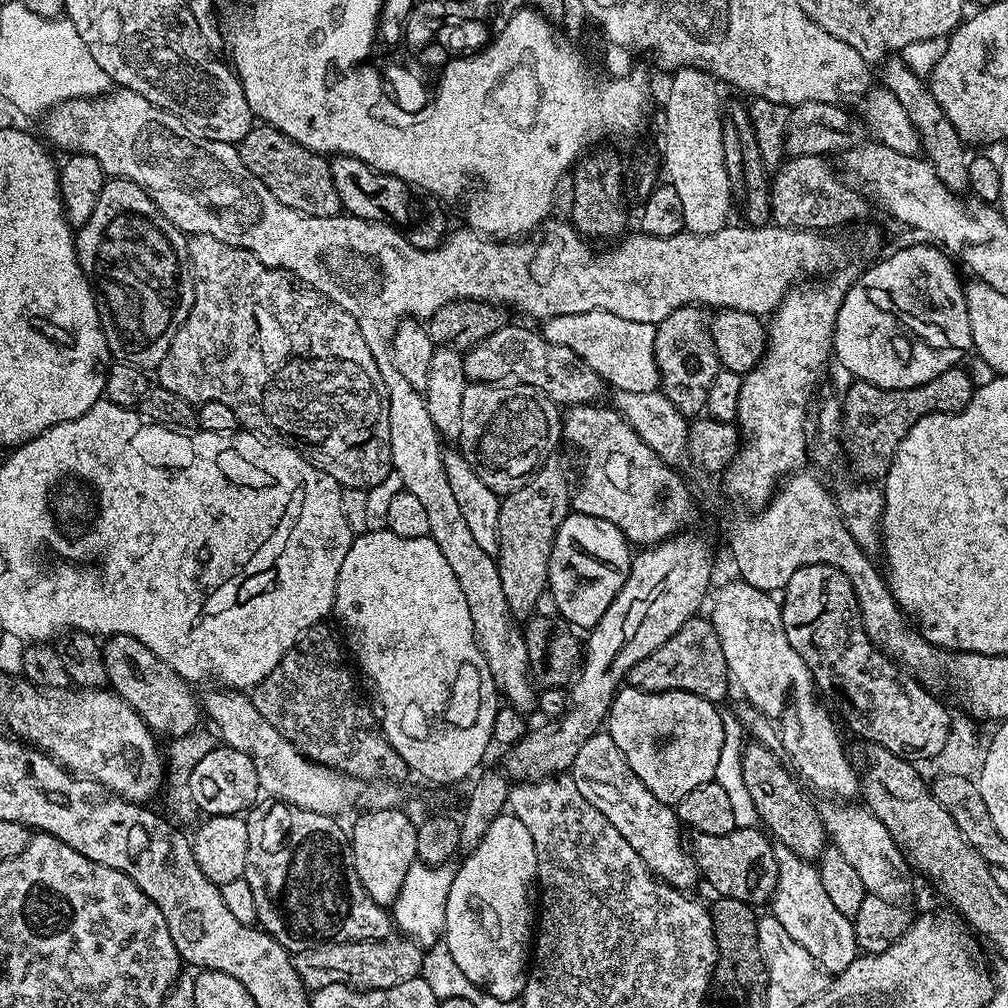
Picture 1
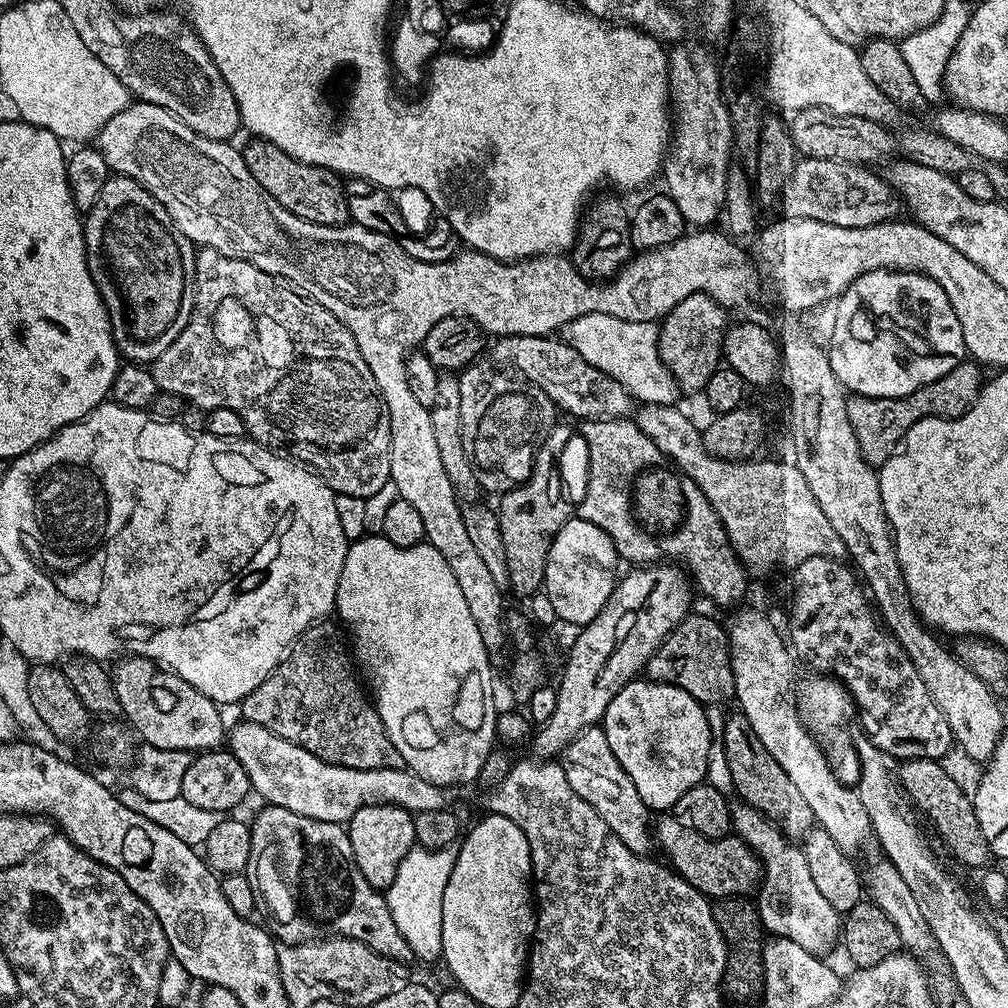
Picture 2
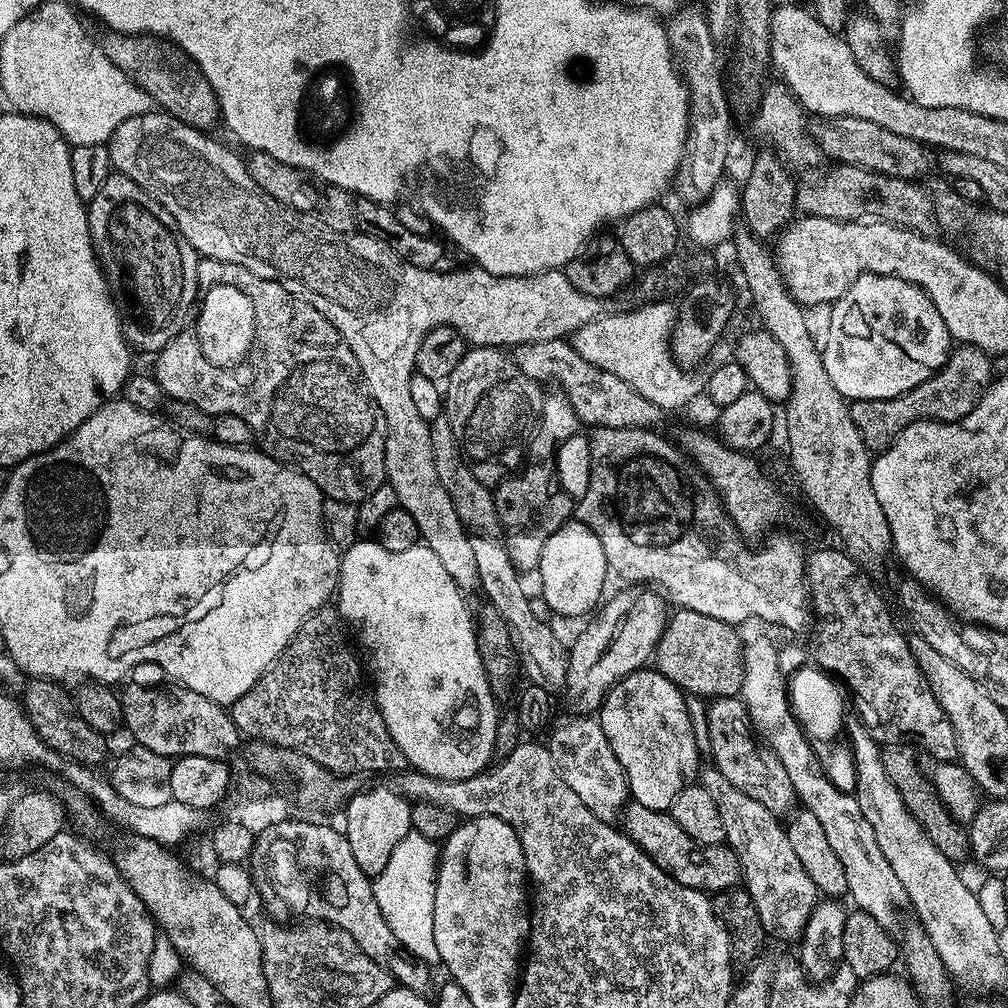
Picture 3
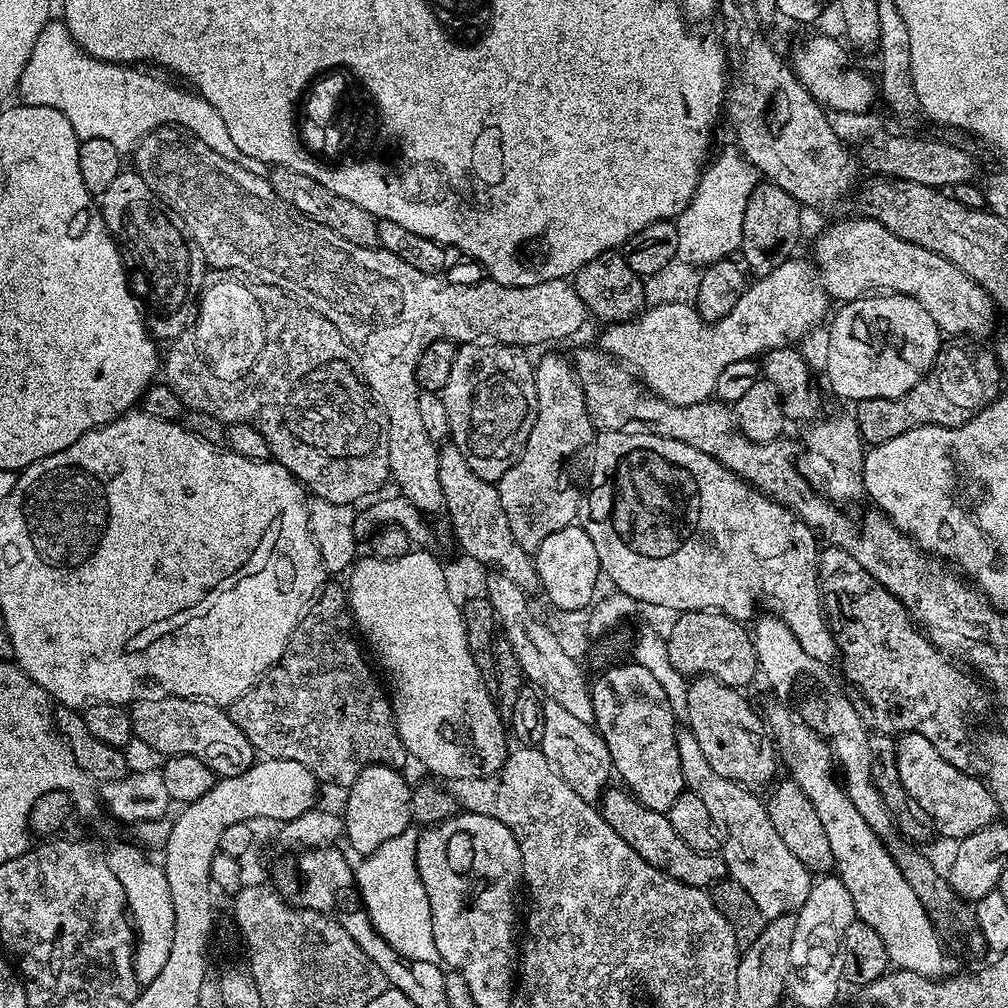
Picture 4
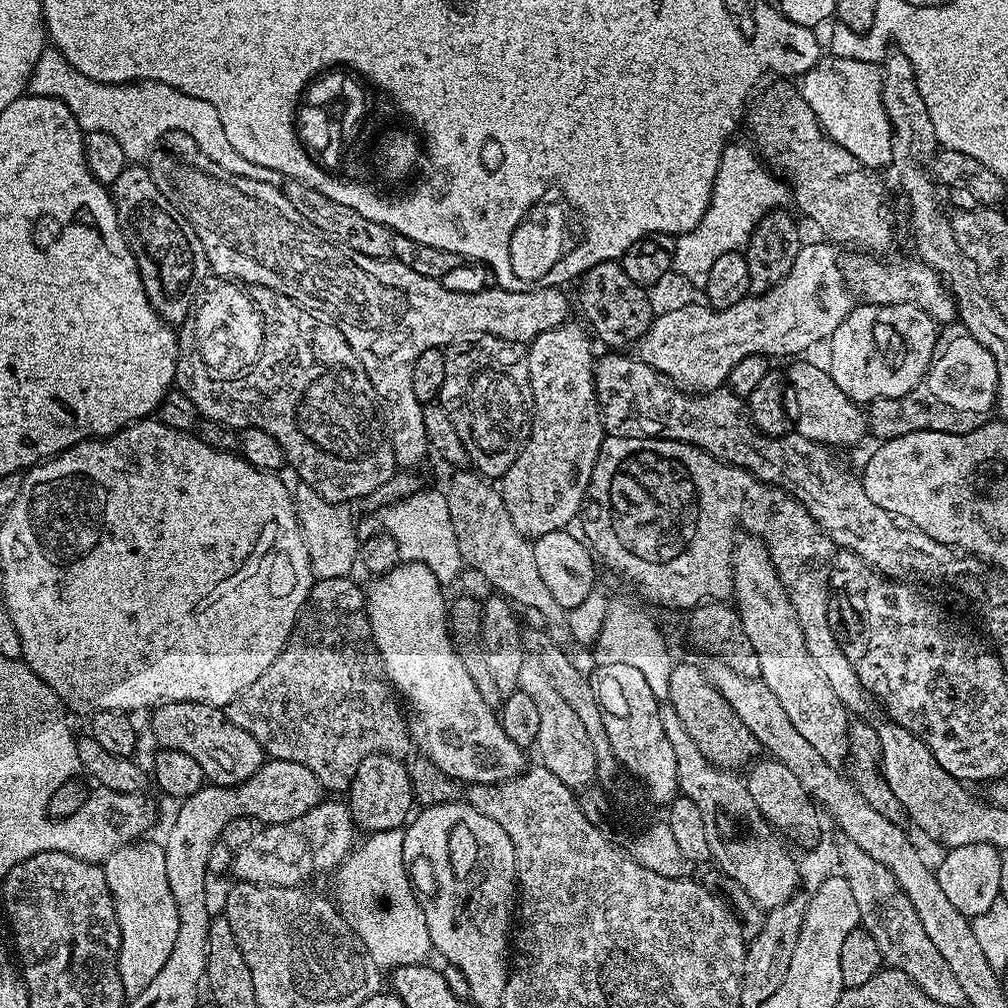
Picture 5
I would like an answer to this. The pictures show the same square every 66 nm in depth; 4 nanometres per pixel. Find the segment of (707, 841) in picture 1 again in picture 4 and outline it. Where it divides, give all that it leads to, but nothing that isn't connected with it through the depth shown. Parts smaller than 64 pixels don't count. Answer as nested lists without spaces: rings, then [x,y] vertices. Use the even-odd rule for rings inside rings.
[[[609,787],[598,801],[598,811],[610,826],[610,830],[614,830],[614,834],[618,834],[618,838],[622,838],[622,842],[626,842],[626,846],[634,850],[634,854],[646,858],[646,862],[650,862],[654,870],[665,872],[670,878],[691,888],[705,890],[711,889],[717,880],[728,876],[723,855],[690,850],[690,846],[686,846],[686,842],[678,838],[678,833],[674,831],[674,826],[670,826],[665,813],[642,806],[635,796],[623,787]]]

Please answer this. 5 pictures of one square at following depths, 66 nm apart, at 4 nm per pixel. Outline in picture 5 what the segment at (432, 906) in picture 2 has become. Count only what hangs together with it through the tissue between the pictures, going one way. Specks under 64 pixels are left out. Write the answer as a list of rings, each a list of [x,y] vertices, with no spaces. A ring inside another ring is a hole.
[[[398,828],[394,830],[382,830],[381,832],[371,833],[365,840],[368,840],[365,844],[363,842],[357,843],[352,851],[348,853],[344,863],[335,869],[336,896],[334,895],[334,903],[344,916],[344,921],[356,931],[358,939],[363,944],[367,944],[374,949],[372,957],[381,970],[391,970],[403,964],[423,964],[429,959],[428,955],[433,955],[434,949],[430,942],[430,930],[426,926],[426,914],[422,910],[419,900],[416,899],[416,889],[412,887],[412,880],[408,876],[408,867],[404,864],[404,833]]]

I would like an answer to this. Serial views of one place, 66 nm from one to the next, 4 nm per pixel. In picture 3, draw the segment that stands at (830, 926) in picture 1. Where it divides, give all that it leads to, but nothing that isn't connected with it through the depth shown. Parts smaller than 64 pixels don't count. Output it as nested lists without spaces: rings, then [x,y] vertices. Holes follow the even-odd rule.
[[[714,766],[706,768],[699,773],[699,783],[708,787],[710,798],[714,798],[718,806],[718,814],[722,814],[724,839],[738,858],[743,887],[747,888],[750,898],[754,898],[754,906],[758,909],[758,918],[762,918],[765,933],[769,937],[781,936],[784,940],[795,941],[804,935],[806,922],[818,903],[818,893],[814,882],[810,882],[810,874],[802,870],[802,862],[798,862],[790,846],[787,827],[782,823],[781,817],[766,810],[762,802],[754,802],[754,798],[750,798],[750,794],[742,794],[738,786],[730,786],[730,782],[726,782],[726,778],[722,778],[722,774]]]

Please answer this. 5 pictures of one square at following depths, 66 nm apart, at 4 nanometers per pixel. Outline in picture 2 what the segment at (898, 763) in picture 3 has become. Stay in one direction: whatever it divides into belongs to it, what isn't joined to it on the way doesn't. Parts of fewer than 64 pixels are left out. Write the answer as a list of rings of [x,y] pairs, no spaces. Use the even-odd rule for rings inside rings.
[[[905,760],[899,765],[900,772],[898,768],[899,785],[910,797],[911,803],[932,819],[932,824],[945,846],[962,863],[983,869],[993,859],[993,855],[982,834],[982,826],[976,817],[976,807],[972,805],[972,796],[960,789],[959,782],[943,768],[944,766],[938,760]]]

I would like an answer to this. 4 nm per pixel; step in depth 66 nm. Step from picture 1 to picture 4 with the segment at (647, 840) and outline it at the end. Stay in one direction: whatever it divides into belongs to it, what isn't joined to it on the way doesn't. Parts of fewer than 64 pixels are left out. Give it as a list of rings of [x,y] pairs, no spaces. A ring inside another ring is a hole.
[[[544,700],[544,717],[546,730],[542,730],[540,751],[546,754],[548,761],[558,770],[570,790],[574,790],[574,794],[589,802],[599,801],[602,793],[609,787],[608,775],[611,777],[614,772],[606,742],[593,725],[574,718],[565,707],[558,706],[557,702]]]

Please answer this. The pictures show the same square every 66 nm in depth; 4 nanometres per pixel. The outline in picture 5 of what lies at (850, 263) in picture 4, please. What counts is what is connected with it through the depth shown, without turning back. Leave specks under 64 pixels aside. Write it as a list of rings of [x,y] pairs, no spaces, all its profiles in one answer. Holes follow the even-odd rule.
[[[875,255],[856,256],[846,268],[846,283],[855,299],[866,304],[909,304],[944,326],[957,319],[956,301],[940,273],[919,258],[875,260]]]

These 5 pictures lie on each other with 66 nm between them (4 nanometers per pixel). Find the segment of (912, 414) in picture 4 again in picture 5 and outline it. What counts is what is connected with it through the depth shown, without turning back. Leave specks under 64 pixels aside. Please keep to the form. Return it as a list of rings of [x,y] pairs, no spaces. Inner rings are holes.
[[[967,334],[959,335],[939,345],[931,371],[914,390],[898,398],[878,398],[867,405],[868,430],[873,437],[877,436],[877,441],[915,432],[966,434],[988,423],[996,406],[998,366],[994,366],[993,356],[982,342]]]

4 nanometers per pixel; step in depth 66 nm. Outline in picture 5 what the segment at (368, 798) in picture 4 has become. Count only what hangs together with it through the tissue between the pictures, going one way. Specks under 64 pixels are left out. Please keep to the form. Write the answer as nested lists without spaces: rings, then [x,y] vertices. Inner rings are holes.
[[[370,754],[370,758],[358,766],[358,774],[354,774],[354,782],[346,793],[346,803],[352,812],[352,820],[361,833],[403,829],[414,812],[408,764],[386,754]]]

